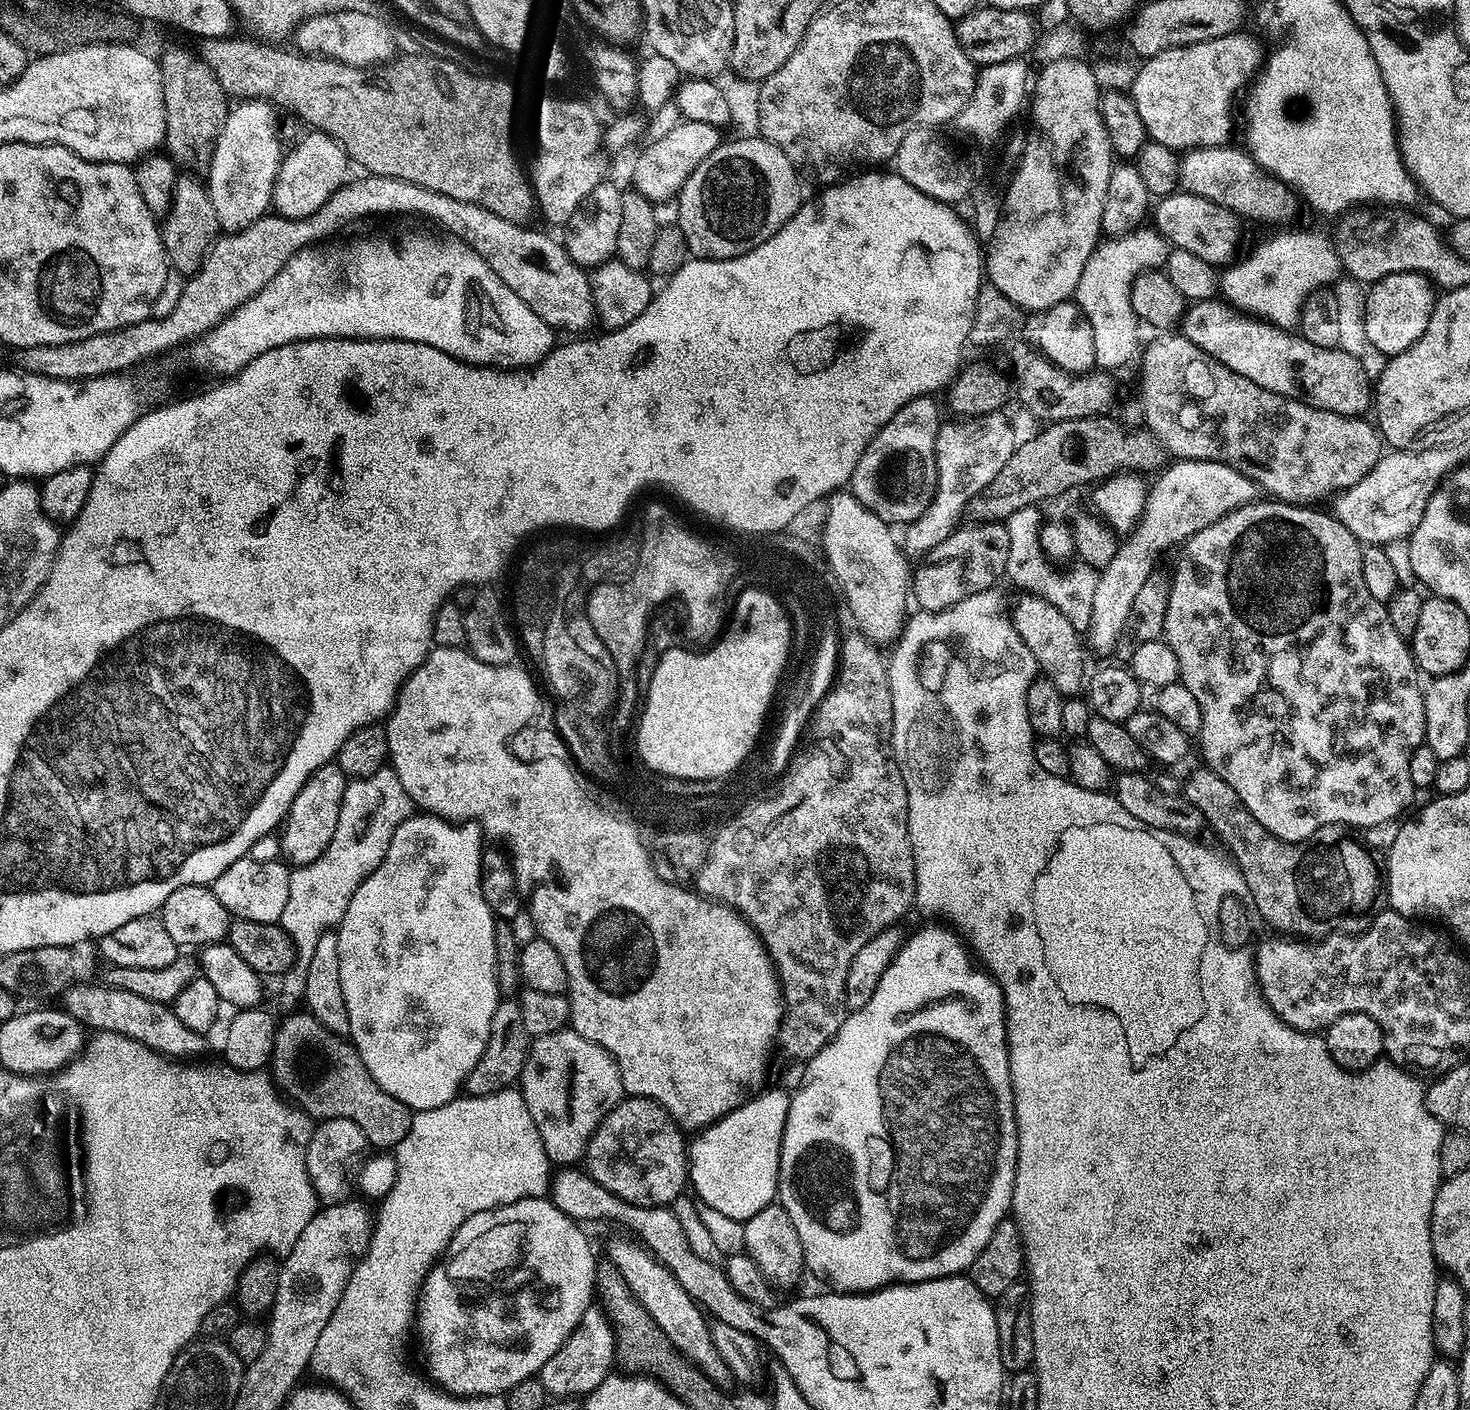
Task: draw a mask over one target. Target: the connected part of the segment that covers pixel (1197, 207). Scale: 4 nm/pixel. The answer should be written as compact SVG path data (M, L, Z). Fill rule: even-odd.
M1177 190L1169 196L1157 199L1154 216L1155 212L1155 231L1159 232L1173 249L1181 248L1182 251L1189 252L1194 258L1193 261L1224 266L1237 255L1236 239L1240 236L1241 221L1233 212L1226 210L1226 206L1218 206L1218 202L1198 198L1198 194Z

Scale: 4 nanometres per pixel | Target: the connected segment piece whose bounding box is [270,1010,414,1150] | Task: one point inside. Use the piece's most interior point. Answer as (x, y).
(337, 1085)

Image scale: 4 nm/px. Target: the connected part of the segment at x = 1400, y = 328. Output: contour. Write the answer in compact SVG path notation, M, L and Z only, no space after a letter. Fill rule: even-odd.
M1403 272L1377 280L1369 288L1372 289L1364 300L1364 336L1384 358L1402 354L1422 338L1430 322L1432 309L1438 299L1434 285L1427 276Z

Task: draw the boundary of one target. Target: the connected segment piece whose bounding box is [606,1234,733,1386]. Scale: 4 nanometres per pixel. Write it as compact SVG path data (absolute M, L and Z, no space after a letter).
M631 1235L612 1236L608 1240L608 1254L606 1260L621 1272L626 1286L632 1291L636 1300L650 1318L661 1328L672 1347L685 1361L696 1365L708 1379L719 1386L727 1385L733 1375L722 1360L721 1354L714 1348L711 1340L709 1321L699 1304L686 1294L682 1283L678 1282L674 1274L664 1264L660 1263L644 1244L637 1242Z

